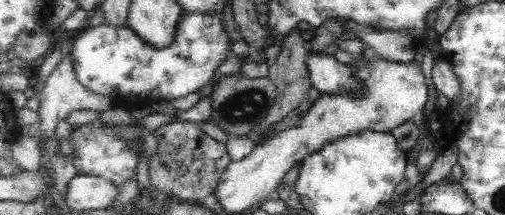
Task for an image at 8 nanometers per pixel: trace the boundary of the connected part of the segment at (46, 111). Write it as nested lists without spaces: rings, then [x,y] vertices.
[[[66,55],[66,57],[62,59],[61,63],[58,64],[45,83],[39,88],[40,93],[36,95],[38,100],[38,109],[36,109],[38,128],[35,139],[38,144],[38,150],[40,150],[40,159],[42,157],[50,157],[45,145],[48,140],[54,138],[56,125],[64,121],[71,111],[87,109],[97,112],[115,106],[115,101],[111,97],[93,94],[76,80],[76,74],[74,74],[74,70],[72,70],[72,58],[70,58],[69,55]]]

